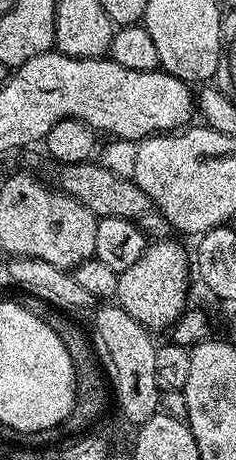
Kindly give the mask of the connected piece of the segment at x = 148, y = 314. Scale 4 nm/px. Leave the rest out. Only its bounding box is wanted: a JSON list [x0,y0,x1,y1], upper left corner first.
[116,239,193,333]

